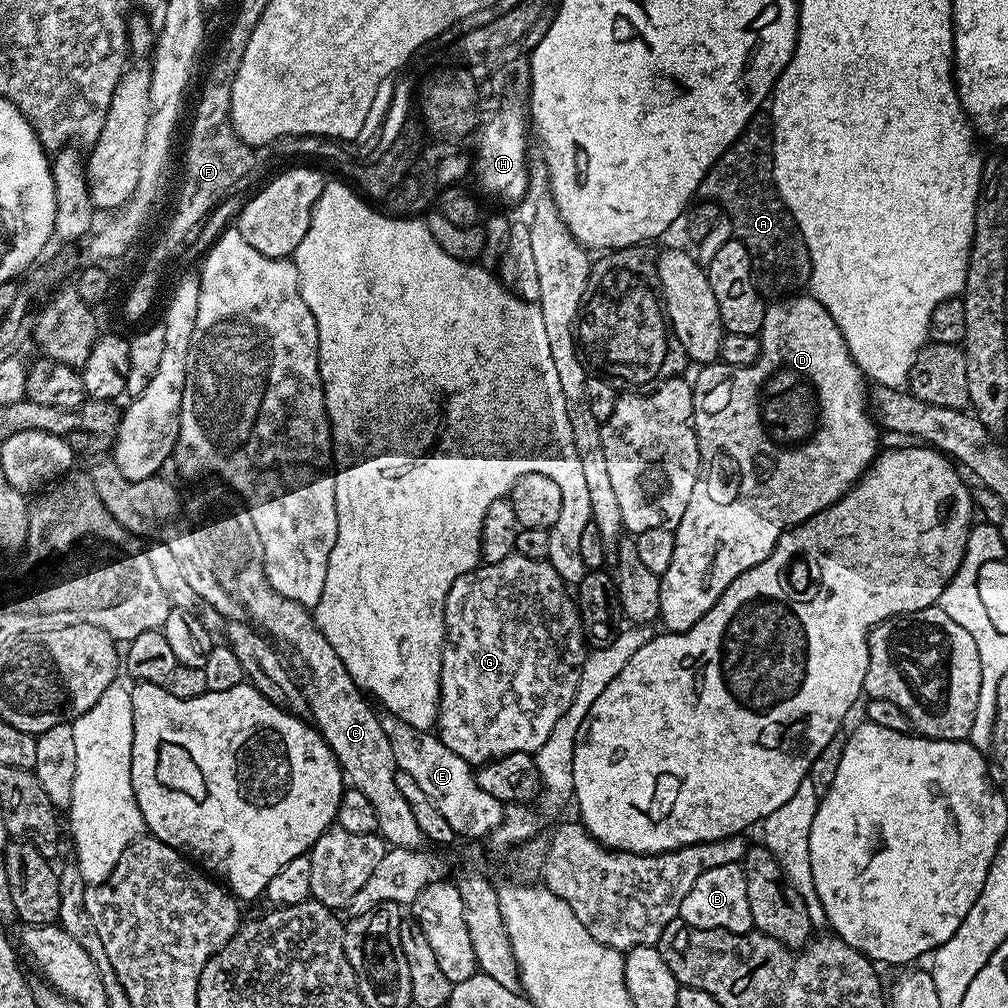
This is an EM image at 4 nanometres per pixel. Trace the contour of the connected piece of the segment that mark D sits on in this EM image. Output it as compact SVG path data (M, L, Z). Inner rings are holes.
M797 294L787 297L782 300L769 303L764 309L764 325L759 330L760 338L760 359L755 360L750 366L734 366L733 364L726 364L723 362L717 362L715 364L709 364L701 367L700 372L694 379L692 384L692 426L696 430L696 441L698 442L698 450L700 451L700 473L698 478L694 482L694 494L690 494L690 503L686 506L686 514L682 514L682 522L674 529L674 554L670 561L665 573L662 573L660 577L660 589L662 590L662 602L660 603L660 618L659 623L665 624L663 627L669 632L685 632L690 630L690 626L694 626L694 622L701 620L714 606L714 602L718 602L718 598L722 598L722 594L726 590L726 586L730 586L730 582L734 582L734 578L738 578L738 574L742 574L746 570L750 570L754 566L758 566L758 562L765 560L770 554L770 550L774 550L774 546L778 542L778 538L782 538L782 534L787 532L789 528L798 526L802 522L806 522L814 514L818 514L822 510L826 510L832 504L843 498L847 492L850 491L853 484L860 481L860 477L867 472L873 460L878 455L878 447L876 448L876 432L878 433L878 424L874 419L873 413L870 411L869 401L866 399L866 392L864 396L864 384L866 385L866 377L861 371L861 368L854 363L850 350L846 346L844 341L844 335L842 330L838 330L838 326L834 322L834 318L830 318L830 314L826 310L826 306L822 306L822 302L818 302L810 294Z

